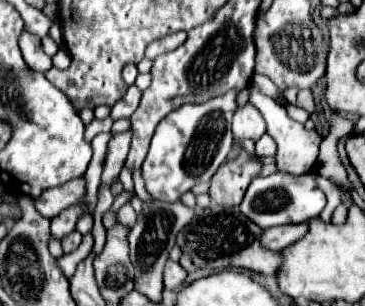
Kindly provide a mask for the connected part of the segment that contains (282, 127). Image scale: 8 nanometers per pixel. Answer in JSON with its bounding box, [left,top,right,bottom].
[248,85,322,175]

